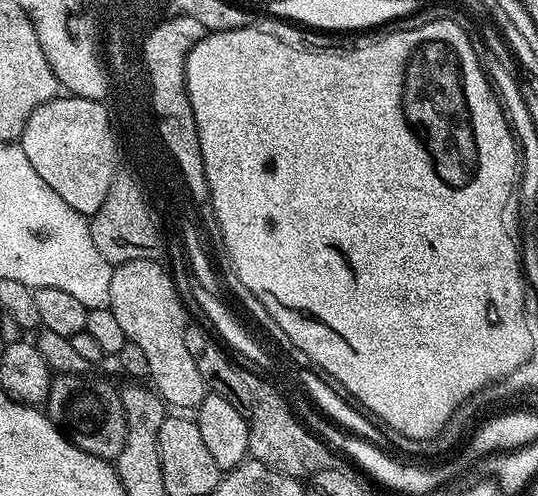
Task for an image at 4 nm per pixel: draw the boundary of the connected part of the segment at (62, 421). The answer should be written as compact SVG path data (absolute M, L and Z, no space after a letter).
M91 373L53 377L48 389L46 413L74 445L82 448L82 452L114 460L126 442L126 412L122 408L119 389L104 378L92 377Z

